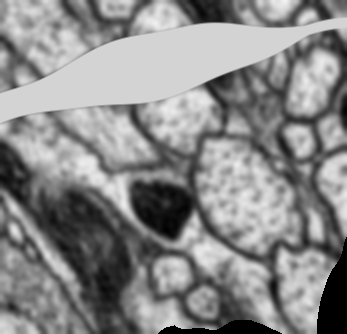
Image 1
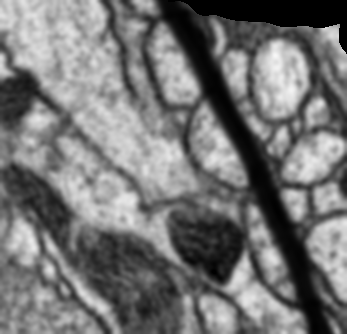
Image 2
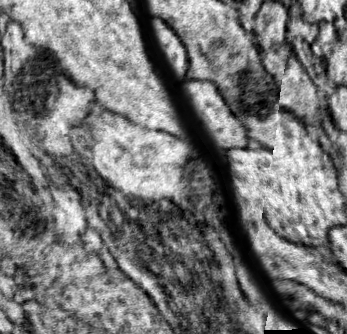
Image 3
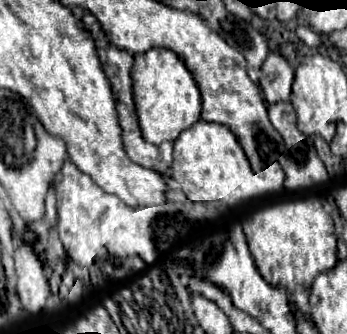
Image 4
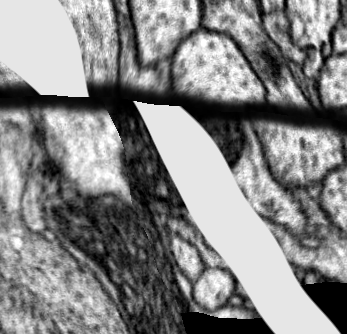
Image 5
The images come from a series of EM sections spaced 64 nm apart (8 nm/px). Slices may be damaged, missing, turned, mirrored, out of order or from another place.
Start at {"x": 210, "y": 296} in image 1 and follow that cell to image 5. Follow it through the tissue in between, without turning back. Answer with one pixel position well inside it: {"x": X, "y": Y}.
{"x": 214, "y": 286}

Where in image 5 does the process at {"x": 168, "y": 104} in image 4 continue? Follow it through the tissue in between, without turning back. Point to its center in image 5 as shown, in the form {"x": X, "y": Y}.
{"x": 162, "y": 6}

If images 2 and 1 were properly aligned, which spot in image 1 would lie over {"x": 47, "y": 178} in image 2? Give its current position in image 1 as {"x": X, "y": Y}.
{"x": 8, "y": 141}

